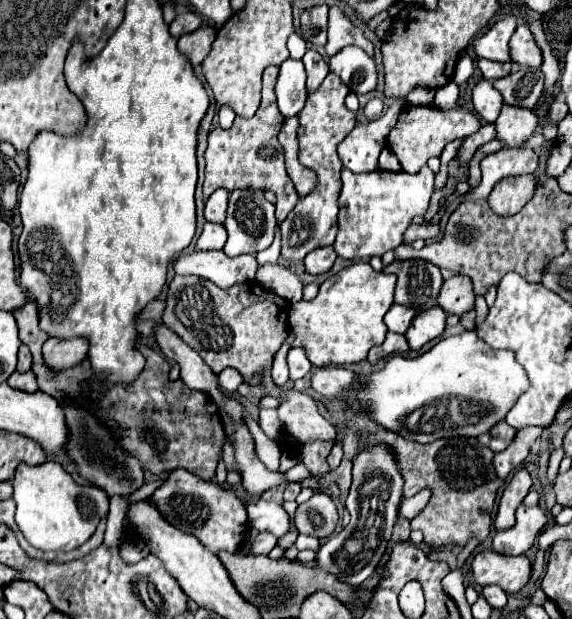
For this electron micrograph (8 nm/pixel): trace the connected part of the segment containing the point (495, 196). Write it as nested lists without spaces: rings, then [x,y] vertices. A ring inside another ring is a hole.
[[[534,175],[502,179],[494,185],[488,203],[498,215],[514,215],[534,197]]]

